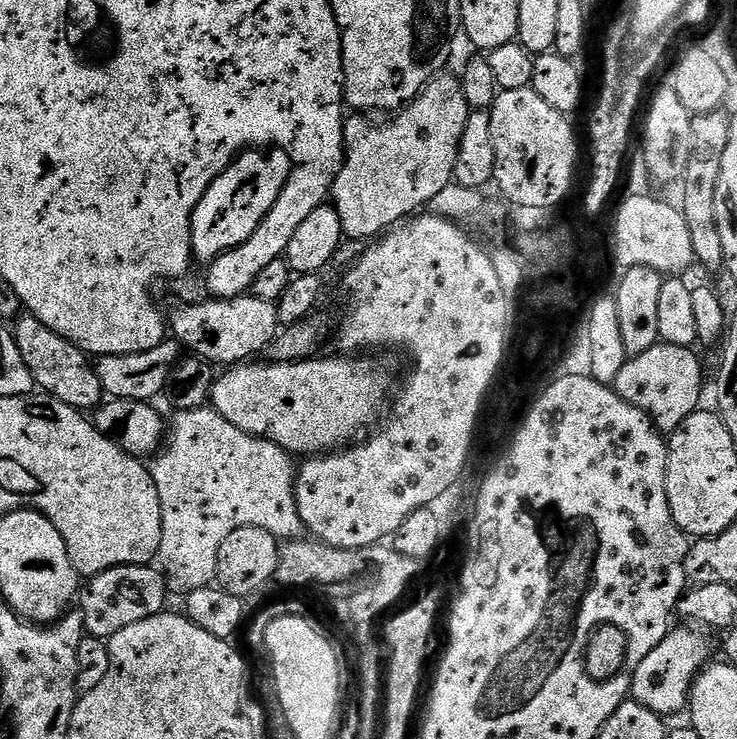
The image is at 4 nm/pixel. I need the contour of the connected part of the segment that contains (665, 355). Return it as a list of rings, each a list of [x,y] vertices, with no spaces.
[[[658,343],[646,350],[646,354],[629,358],[616,379],[614,387],[617,394],[645,412],[652,420],[652,425],[662,434],[678,430],[678,426],[682,426],[682,422],[701,407],[704,368],[694,352],[691,347]]]

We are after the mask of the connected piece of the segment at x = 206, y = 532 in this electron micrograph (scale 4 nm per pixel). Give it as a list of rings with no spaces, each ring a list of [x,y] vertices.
[[[211,406],[186,410],[185,412],[177,411],[175,415],[176,417],[170,420],[170,427],[167,429],[166,439],[163,441],[160,451],[151,457],[150,471],[162,506],[162,542],[160,543],[158,567],[164,573],[164,580],[168,583],[169,593],[181,592],[181,594],[187,594],[194,590],[209,587],[216,580],[218,550],[222,550],[222,542],[226,542],[226,538],[230,538],[230,534],[234,534],[234,530],[261,528],[270,534],[274,534],[277,540],[287,542],[301,539],[305,535],[306,529],[302,518],[298,514],[298,502],[296,501],[297,469],[294,464],[292,468],[293,457],[287,450],[266,438],[246,434],[246,430],[238,430],[238,426],[234,426],[234,422],[226,422],[226,418],[222,418],[222,414],[218,414],[216,409]]]

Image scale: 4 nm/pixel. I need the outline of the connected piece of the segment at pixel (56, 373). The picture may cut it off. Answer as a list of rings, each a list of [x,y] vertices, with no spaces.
[[[21,314],[14,320],[14,335],[22,362],[30,366],[30,374],[36,380],[36,388],[41,393],[66,402],[66,406],[81,410],[95,410],[100,407],[106,393],[89,357],[78,346],[74,346],[62,334],[54,334],[38,322],[38,318]]]

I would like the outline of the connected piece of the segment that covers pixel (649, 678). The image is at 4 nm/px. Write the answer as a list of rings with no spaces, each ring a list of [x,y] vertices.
[[[692,626],[680,627],[684,628],[673,627],[666,639],[654,646],[646,658],[642,658],[638,670],[632,676],[631,699],[665,718],[671,717],[671,712],[680,712],[683,708],[685,711],[692,684],[710,660],[708,644],[703,636],[705,633]]]

